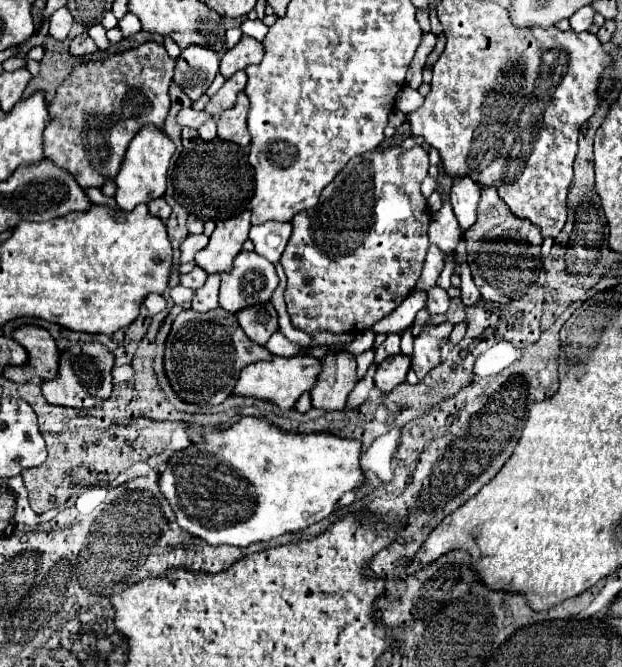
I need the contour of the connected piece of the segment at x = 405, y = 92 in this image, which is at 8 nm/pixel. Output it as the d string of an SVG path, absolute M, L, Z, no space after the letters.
M407 84L399 90L397 94L397 108L403 114L411 114L413 110L417 110L423 104L423 96L415 90L415 88L407 88Z

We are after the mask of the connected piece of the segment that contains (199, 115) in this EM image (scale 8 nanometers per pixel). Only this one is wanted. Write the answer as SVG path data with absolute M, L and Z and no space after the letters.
M183 108L179 114L177 114L177 122L181 124L181 126L189 126L189 128L199 128L201 124L205 124L207 120L209 120L211 116L207 114L207 112L199 112L199 110L195 110L195 108Z

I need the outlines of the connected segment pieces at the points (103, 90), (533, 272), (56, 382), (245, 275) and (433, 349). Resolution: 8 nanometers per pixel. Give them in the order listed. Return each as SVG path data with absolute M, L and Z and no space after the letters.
M143 42L125 52L75 64L51 102L55 122L45 130L45 156L65 168L81 188L101 188L105 180L115 180L133 132L145 124L163 128L173 68L175 60L159 42Z
M481 188L481 200L477 206L477 220L465 232L467 240L467 262L471 266L473 282L481 296L491 302L507 304L511 300L523 298L527 290L541 276L541 230L529 220L515 216L509 206L499 198L497 188Z
M77 342L59 356L59 370L53 380L41 382L41 392L49 404L59 406L73 406L73 408L89 408L97 406L103 398L111 394L111 370L113 370L115 356L109 348L101 342Z
M243 250L233 262L233 270L221 274L219 304L227 312L237 312L253 304L269 302L277 284L275 266L255 250Z
M449 321L441 322L441 324L427 324L421 330L421 334L415 338L411 368L415 370L419 380L423 380L425 374L439 364L441 342L449 340L451 330L453 330L453 324Z

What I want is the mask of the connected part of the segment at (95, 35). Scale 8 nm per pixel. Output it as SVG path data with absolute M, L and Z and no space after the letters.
M101 23L92 25L87 30L89 36L95 40L95 44L101 48L101 50L107 50L109 48L109 40L107 40L106 30Z

